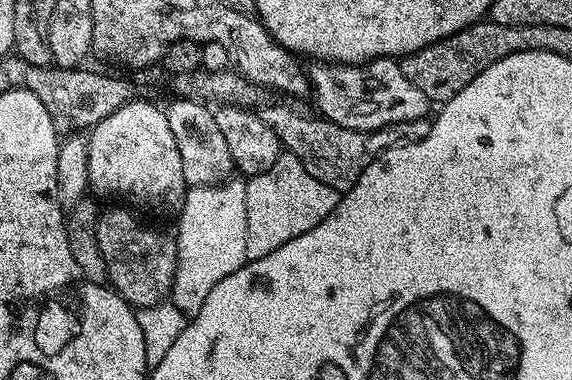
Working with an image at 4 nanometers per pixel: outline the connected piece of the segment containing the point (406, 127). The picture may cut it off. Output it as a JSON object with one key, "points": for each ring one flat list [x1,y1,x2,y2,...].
{"points":[[287,106,260,107,259,113,263,124,267,124,271,132,275,132,282,147,298,157,299,163,303,164,303,168,311,176,340,192,350,190,358,176,367,168,367,164,371,164,371,160,378,154,389,150,392,146,406,146,423,140,433,127,432,121,426,117,363,132,340,127,339,124,326,121,321,116,304,118]]}

